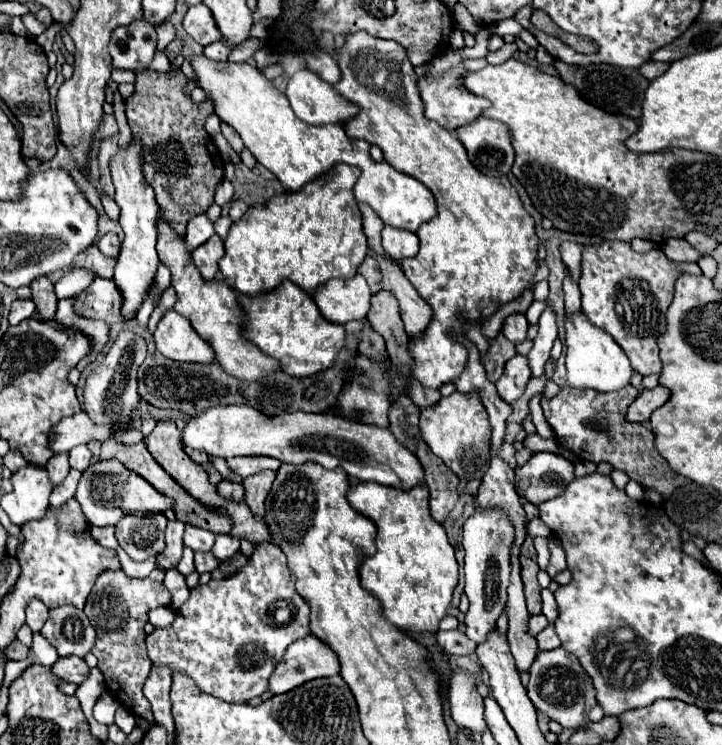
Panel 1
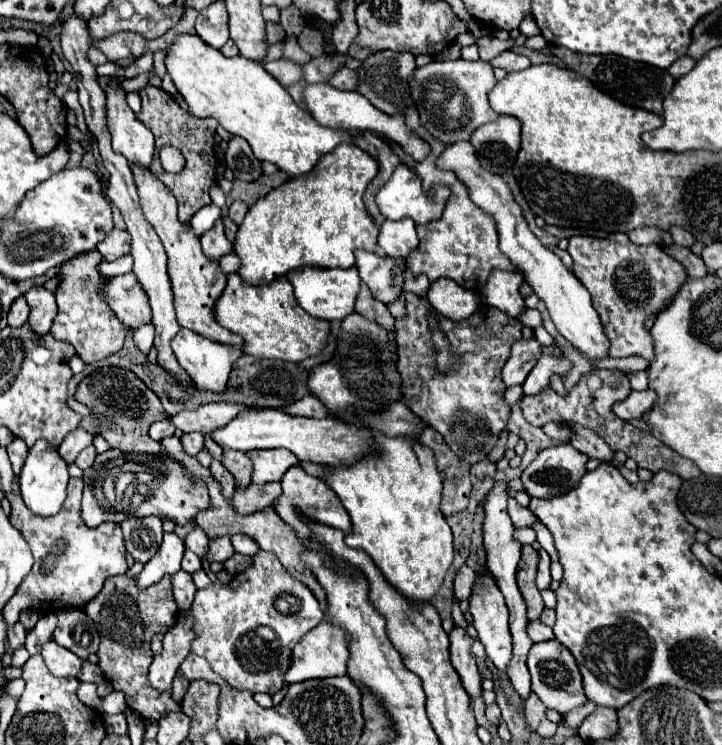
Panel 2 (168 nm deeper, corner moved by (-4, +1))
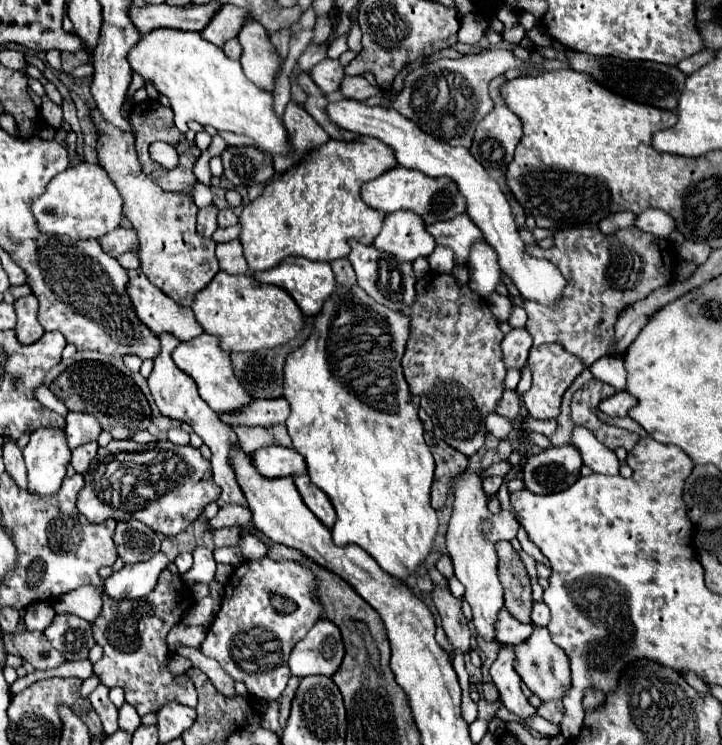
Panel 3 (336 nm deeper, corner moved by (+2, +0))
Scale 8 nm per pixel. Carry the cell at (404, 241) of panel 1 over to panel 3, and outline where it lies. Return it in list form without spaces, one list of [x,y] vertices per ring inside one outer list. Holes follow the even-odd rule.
[[[395,211],[393,215],[387,215],[373,245],[379,251],[391,253],[409,263],[417,257],[429,257],[435,249],[425,223],[421,223],[411,211]]]

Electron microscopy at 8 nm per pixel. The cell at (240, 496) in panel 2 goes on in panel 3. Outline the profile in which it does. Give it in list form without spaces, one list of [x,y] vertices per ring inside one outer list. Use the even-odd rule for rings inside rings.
[[[223,505],[209,523],[213,529],[223,529],[223,527],[233,527],[233,525],[247,525],[251,521],[251,511],[241,507],[241,505]]]

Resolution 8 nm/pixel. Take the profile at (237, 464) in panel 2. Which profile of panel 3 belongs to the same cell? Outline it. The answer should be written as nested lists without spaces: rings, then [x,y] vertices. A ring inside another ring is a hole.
[[[165,333],[165,335],[159,335],[159,341],[161,341],[161,353],[155,357],[155,367],[153,367],[153,373],[151,377],[147,379],[149,381],[149,389],[151,389],[151,395],[155,399],[155,405],[159,409],[161,415],[165,417],[171,417],[171,419],[179,419],[179,421],[185,421],[193,427],[193,431],[205,441],[205,445],[211,449],[213,457],[211,457],[211,463],[213,463],[213,481],[221,487],[221,495],[219,499],[215,501],[219,507],[227,505],[227,503],[235,503],[235,505],[241,505],[241,507],[247,507],[245,503],[245,495],[235,479],[235,473],[233,473],[233,467],[229,463],[229,449],[231,445],[237,445],[237,437],[235,433],[231,431],[229,425],[221,423],[219,415],[201,399],[199,391],[197,391],[197,385],[193,383],[193,379],[189,379],[189,375],[185,375],[171,359],[171,353],[173,349],[177,347],[177,343],[181,343],[177,337]]]

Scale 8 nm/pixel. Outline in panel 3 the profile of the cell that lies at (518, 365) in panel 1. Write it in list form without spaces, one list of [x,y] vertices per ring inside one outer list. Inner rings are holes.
[[[511,329],[505,335],[505,339],[501,341],[501,349],[503,349],[507,369],[525,367],[531,345],[533,343],[531,343],[531,335],[527,333],[527,329]]]

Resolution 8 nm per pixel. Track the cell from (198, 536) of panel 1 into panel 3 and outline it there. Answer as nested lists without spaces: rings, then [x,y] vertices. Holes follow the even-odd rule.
[[[197,547],[193,551],[193,557],[195,557],[195,563],[193,567],[183,575],[185,583],[193,585],[193,583],[211,583],[213,577],[215,577],[215,559],[213,559],[213,553],[205,547]]]

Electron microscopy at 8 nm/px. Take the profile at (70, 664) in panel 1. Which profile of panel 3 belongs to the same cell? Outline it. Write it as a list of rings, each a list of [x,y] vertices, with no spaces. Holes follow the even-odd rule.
[[[15,631],[13,645],[19,655],[35,669],[55,669],[65,661],[63,655],[51,647],[41,631]]]

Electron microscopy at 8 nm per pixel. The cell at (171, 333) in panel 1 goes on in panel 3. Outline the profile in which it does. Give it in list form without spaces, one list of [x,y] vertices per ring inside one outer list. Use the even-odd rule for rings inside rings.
[[[203,333],[191,341],[181,343],[173,351],[173,361],[177,363],[177,367],[181,371],[185,371],[187,375],[191,375],[195,379],[195,383],[199,387],[199,395],[215,413],[221,415],[221,411],[237,411],[237,407],[245,407],[245,403],[253,401],[253,397],[241,387],[239,379],[235,377],[231,361],[229,361],[229,353],[219,349],[217,337]]]

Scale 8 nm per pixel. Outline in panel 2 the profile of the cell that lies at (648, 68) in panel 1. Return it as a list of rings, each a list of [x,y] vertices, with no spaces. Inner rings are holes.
[[[683,56],[683,58],[675,60],[675,62],[673,62],[673,64],[667,68],[667,72],[669,72],[671,76],[679,78],[679,76],[687,74],[687,72],[689,72],[693,66],[695,66],[695,60],[693,60],[693,58],[687,58],[687,56]]]

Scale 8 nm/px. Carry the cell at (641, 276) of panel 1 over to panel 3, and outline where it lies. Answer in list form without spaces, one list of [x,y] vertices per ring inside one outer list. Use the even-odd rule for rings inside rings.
[[[597,227],[593,229],[563,229],[555,233],[555,245],[551,249],[541,249],[537,245],[527,245],[525,251],[537,259],[549,259],[553,265],[561,271],[565,277],[565,295],[561,295],[561,303],[557,305],[555,313],[557,317],[545,317],[545,307],[541,303],[533,303],[523,299],[523,309],[529,315],[527,321],[527,331],[533,337],[533,345],[543,345],[543,343],[559,343],[563,345],[569,353],[577,355],[585,367],[591,367],[599,357],[607,355],[609,345],[613,345],[613,327],[617,321],[617,315],[621,309],[625,309],[629,303],[635,303],[639,299],[645,299],[651,291],[671,283],[671,247],[667,245],[667,239],[657,239],[649,233],[633,231],[633,229],[619,229],[613,235],[601,233]]]

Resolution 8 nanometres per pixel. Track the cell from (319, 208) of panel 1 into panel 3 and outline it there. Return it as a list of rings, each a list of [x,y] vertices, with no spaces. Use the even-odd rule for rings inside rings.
[[[365,135],[353,141],[329,139],[315,147],[283,173],[285,179],[267,183],[263,193],[243,209],[239,217],[243,227],[241,243],[249,269],[271,269],[289,255],[329,263],[349,255],[349,239],[371,245],[381,231],[385,215],[365,205],[359,189],[395,165],[393,149]]]

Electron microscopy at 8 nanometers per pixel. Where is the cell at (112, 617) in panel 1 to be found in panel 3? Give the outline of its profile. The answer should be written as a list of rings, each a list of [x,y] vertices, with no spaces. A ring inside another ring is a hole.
[[[167,569],[159,575],[155,589],[143,599],[111,601],[103,595],[103,611],[93,621],[93,635],[103,647],[103,659],[93,665],[93,671],[109,689],[123,687],[125,701],[133,705],[141,717],[159,711],[167,701],[179,701],[189,707],[197,705],[197,691],[187,673],[173,675],[167,669],[169,649],[165,643],[171,627],[181,621],[193,603],[195,599],[189,585],[179,573],[171,573]]]

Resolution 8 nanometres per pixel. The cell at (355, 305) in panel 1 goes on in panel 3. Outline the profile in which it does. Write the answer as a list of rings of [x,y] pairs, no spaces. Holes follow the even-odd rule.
[[[285,259],[285,263],[281,263],[281,267],[273,267],[273,271],[263,271],[261,275],[253,275],[253,279],[261,281],[261,283],[271,283],[277,287],[283,287],[299,305],[299,309],[305,315],[317,315],[325,303],[325,299],[333,293],[335,289],[335,275],[329,267],[329,263],[313,263],[309,259]]]

